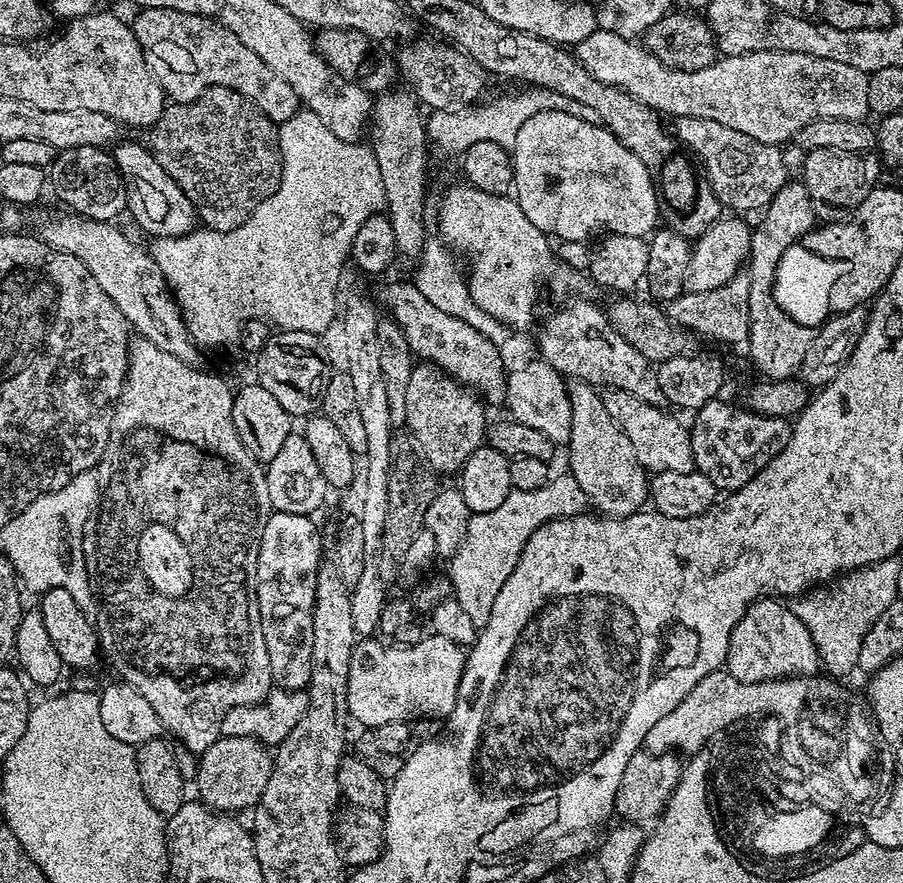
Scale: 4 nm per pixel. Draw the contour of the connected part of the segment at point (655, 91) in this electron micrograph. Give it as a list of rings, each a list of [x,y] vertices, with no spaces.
[[[599,30],[575,45],[574,54],[590,75],[598,78],[598,82],[621,88],[665,117],[714,118],[714,122],[722,122],[722,126],[730,126],[730,130],[742,130],[742,134],[750,134],[750,138],[767,144],[784,146],[795,132],[796,135],[803,133],[807,124],[817,120],[864,120],[869,115],[868,76],[854,66],[846,66],[846,62],[830,62],[830,58],[814,58],[793,52],[751,52],[724,56],[706,66],[706,70],[687,72],[658,62],[643,43]]]

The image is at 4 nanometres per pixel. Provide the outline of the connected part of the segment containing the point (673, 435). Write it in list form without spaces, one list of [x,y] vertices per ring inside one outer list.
[[[610,388],[603,393],[606,414],[630,438],[634,445],[634,454],[642,462],[644,471],[649,474],[657,472],[691,472],[695,469],[692,434],[687,423],[683,424],[676,415],[664,408],[655,408],[621,388]]]

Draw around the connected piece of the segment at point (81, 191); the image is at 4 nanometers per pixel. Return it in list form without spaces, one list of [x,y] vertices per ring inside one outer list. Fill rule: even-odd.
[[[74,146],[62,148],[56,153],[50,165],[50,188],[77,216],[85,216],[87,220],[115,221],[119,212],[128,207],[126,202],[126,186],[122,182],[122,174],[118,170],[111,151],[94,146]]]

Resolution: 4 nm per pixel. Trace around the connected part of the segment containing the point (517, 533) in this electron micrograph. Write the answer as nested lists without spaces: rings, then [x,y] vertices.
[[[570,474],[563,475],[553,475],[550,483],[542,486],[542,490],[514,490],[508,495],[506,502],[498,506],[498,510],[477,511],[470,518],[466,526],[466,538],[460,549],[450,557],[449,564],[452,565],[446,568],[446,574],[452,580],[452,596],[462,606],[462,610],[466,610],[470,622],[474,622],[477,630],[483,628],[484,623],[490,618],[490,610],[494,610],[494,598],[498,598],[498,590],[502,590],[506,578],[514,574],[514,566],[518,566],[518,558],[522,558],[522,550],[526,542],[530,542],[536,528],[563,516],[581,515],[589,507],[582,486],[578,486],[578,482]]]

